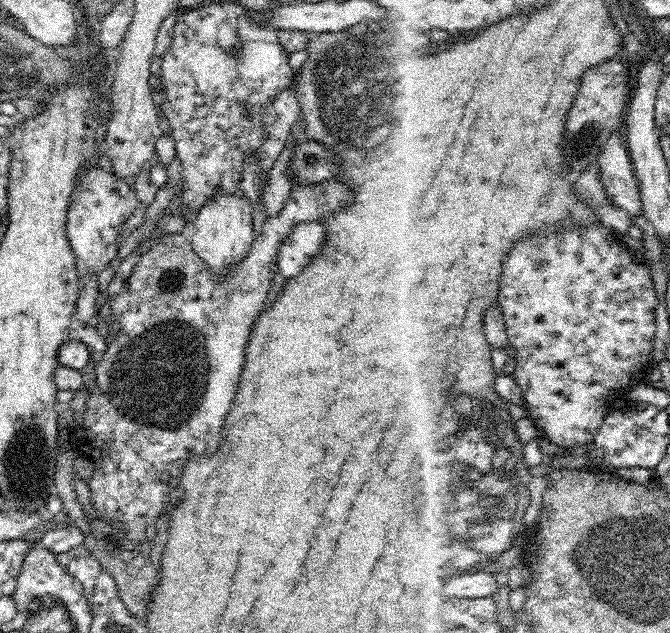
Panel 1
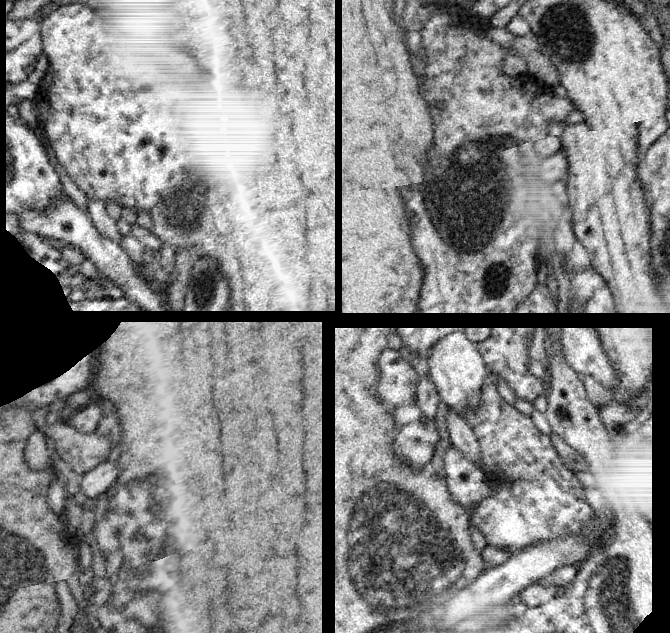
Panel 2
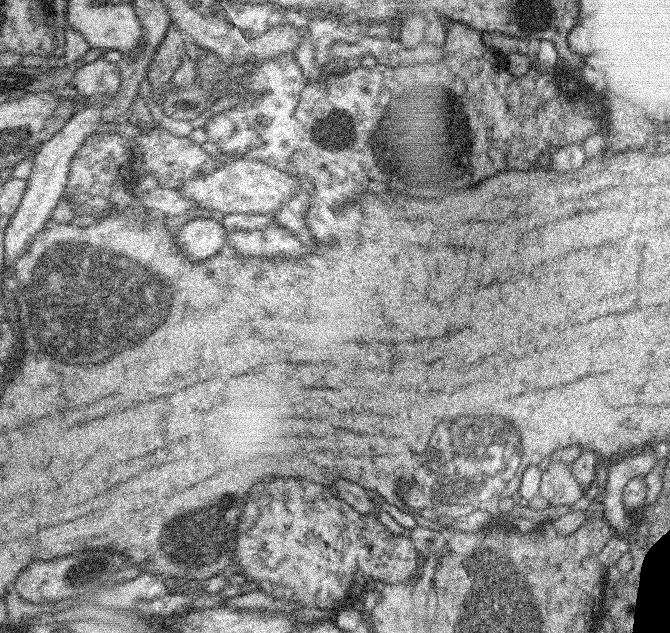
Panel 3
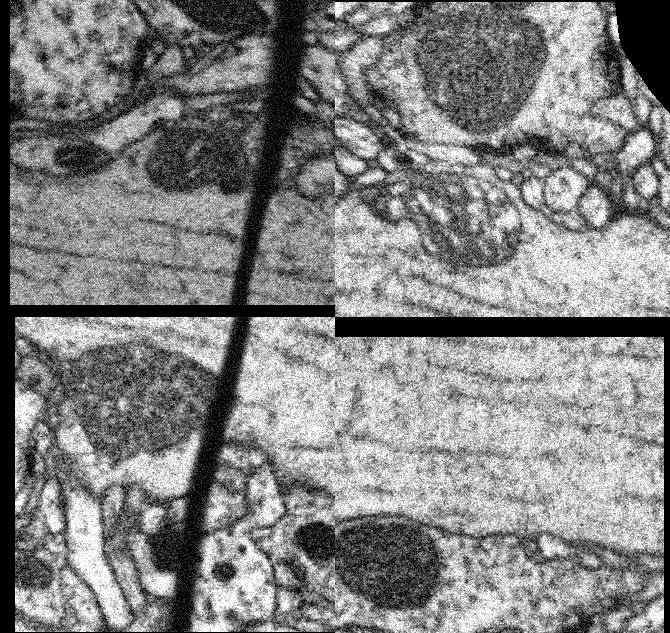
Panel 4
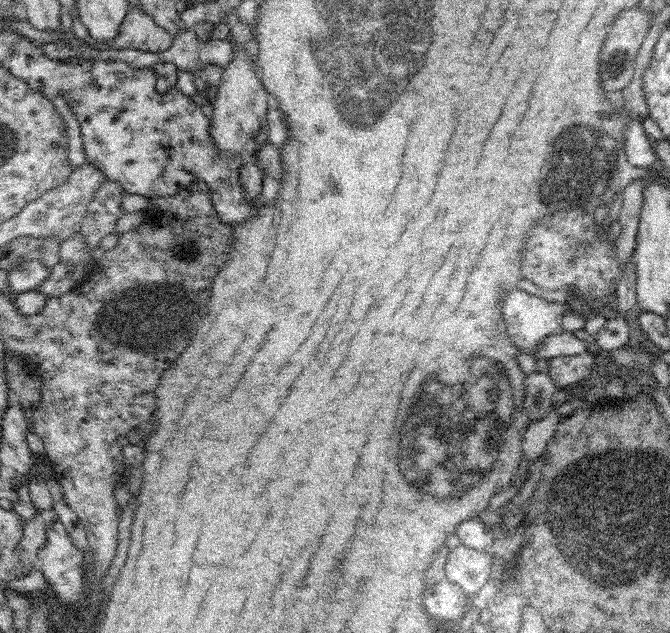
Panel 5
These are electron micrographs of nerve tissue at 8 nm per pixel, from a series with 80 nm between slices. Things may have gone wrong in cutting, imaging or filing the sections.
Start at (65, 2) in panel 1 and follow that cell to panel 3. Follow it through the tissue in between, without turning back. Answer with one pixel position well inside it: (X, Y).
(116, 27)

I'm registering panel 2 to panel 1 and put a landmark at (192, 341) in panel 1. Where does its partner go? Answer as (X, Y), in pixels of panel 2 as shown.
(457, 242)

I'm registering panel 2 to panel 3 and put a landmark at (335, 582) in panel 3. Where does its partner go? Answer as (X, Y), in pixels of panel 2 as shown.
(71, 111)

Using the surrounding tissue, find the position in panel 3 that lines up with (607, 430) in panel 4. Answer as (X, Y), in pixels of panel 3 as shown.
(612, 263)

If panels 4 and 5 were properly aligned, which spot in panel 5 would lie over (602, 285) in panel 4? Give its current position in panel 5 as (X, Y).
(349, 573)

